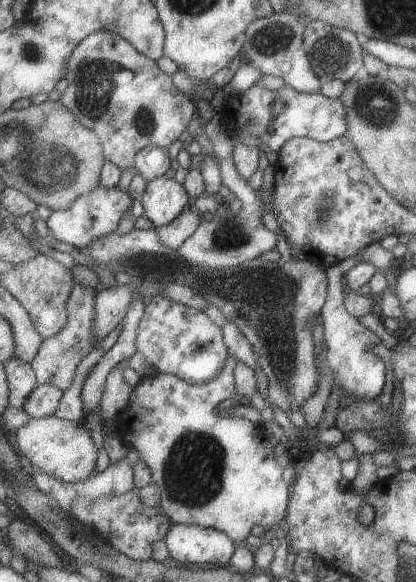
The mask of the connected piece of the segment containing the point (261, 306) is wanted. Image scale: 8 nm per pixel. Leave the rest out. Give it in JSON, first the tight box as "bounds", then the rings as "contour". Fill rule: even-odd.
{"bounds":[80,228,327,414],"contour":[[[133,228],[131,232],[126,232],[125,234],[119,234],[117,232],[112,232],[107,236],[99,237],[98,239],[94,240],[92,244],[86,246],[85,248],[80,249],[80,251],[87,255],[91,260],[94,262],[99,262],[101,266],[105,268],[109,268],[112,274],[120,273],[120,271],[125,271],[129,275],[140,275],[140,277],[144,277],[144,281],[150,282],[164,282],[166,285],[168,283],[177,283],[177,284],[184,284],[189,285],[192,289],[195,289],[197,292],[200,292],[204,297],[205,300],[209,303],[209,307],[211,311],[215,314],[222,314],[226,321],[234,323],[237,325],[237,328],[242,332],[242,335],[246,337],[246,339],[250,342],[250,345],[253,347],[255,358],[257,361],[257,365],[261,367],[264,375],[267,377],[266,381],[266,391],[267,391],[267,399],[269,399],[271,403],[271,407],[278,407],[281,409],[285,414],[289,414],[290,412],[294,411],[295,409],[300,409],[300,405],[306,401],[309,397],[312,397],[314,393],[316,393],[316,389],[318,387],[318,379],[319,373],[317,370],[317,363],[315,361],[315,349],[314,344],[312,344],[312,336],[308,329],[307,325],[307,317],[315,314],[321,313],[321,307],[324,303],[326,292],[327,292],[327,279],[325,276],[325,271],[313,266],[311,263],[312,261],[308,260],[298,260],[296,257],[289,259],[283,263],[279,263],[277,261],[261,261],[259,257],[255,257],[254,259],[245,261],[240,265],[231,267],[231,268],[218,268],[218,269],[208,269],[208,268],[201,268],[198,266],[190,265],[183,260],[181,255],[177,252],[177,250],[173,250],[169,248],[167,245],[164,245],[161,242],[159,233],[157,229],[136,229]]]}

